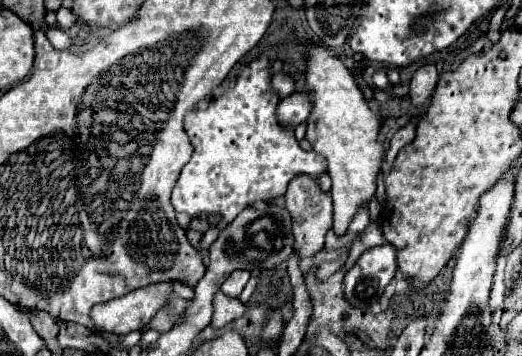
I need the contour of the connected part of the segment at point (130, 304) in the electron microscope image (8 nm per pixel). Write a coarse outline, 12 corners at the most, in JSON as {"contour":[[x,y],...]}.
{"contour":[[150,284],[94,306],[102,332],[126,336],[146,326],[172,294]]}

